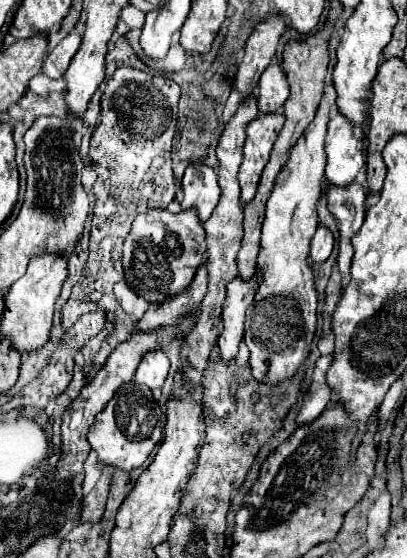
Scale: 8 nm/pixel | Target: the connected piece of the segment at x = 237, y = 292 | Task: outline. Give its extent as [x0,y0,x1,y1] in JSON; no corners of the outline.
[217,269,261,361]

